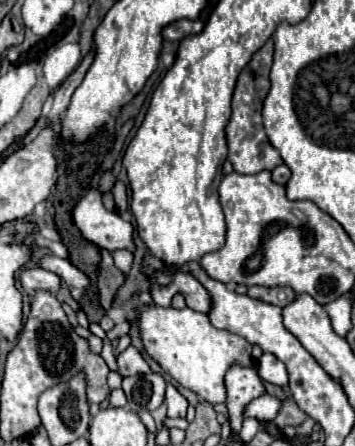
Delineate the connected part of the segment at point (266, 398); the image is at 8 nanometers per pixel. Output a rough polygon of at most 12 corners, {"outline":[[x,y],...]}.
{"outline":[[269,391],[249,403],[245,417],[273,421],[281,399]]}

